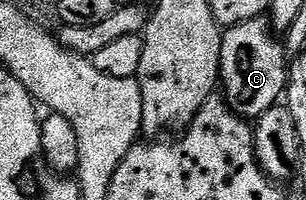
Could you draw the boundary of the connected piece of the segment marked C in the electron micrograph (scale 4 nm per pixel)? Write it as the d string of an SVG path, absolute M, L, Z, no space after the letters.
M265 18L249 19L223 30L220 87L221 90L226 90L224 99L233 111L243 117L263 115L283 98L287 86L287 52L283 40L272 33L272 28Z

